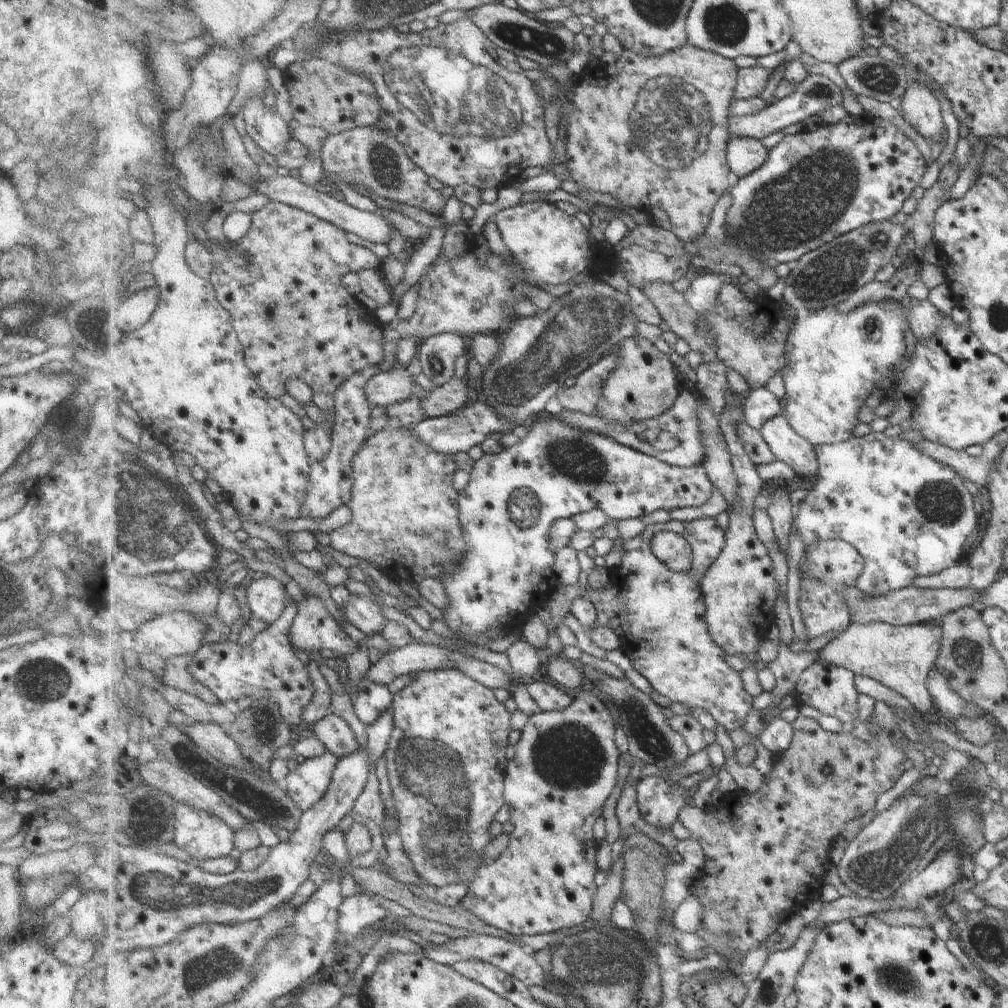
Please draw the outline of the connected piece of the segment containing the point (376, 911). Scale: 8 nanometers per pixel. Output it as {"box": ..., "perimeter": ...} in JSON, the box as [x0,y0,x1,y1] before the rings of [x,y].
{"box":[338,893,389,940],"perimeter":[[[359,893],[347,897],[340,906],[338,932],[346,940],[355,938],[368,926],[378,924],[387,915],[389,910],[381,906],[381,900],[375,895]]]}

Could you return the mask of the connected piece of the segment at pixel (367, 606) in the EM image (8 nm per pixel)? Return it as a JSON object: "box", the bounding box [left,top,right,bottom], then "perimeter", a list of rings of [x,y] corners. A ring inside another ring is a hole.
{"box":[344,595,388,635],"perimeter":[[[351,595],[344,609],[346,618],[366,635],[381,633],[388,621],[380,607],[367,596]]]}

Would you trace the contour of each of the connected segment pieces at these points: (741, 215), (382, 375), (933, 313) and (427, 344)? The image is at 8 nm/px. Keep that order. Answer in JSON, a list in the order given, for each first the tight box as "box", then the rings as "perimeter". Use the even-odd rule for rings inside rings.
[{"box":[723,115,924,264],"perimeter":[[[847,115],[838,123],[821,124],[812,131],[797,131],[792,135],[785,135],[772,149],[763,167],[758,168],[752,175],[742,177],[741,180],[732,186],[729,190],[731,194],[731,206],[725,216],[725,225],[723,229],[725,234],[734,236],[745,243],[762,261],[771,262],[771,264],[791,263],[800,259],[805,253],[814,251],[824,244],[831,242],[837,235],[842,235],[860,226],[874,222],[893,219],[893,216],[900,210],[901,204],[909,198],[909,194],[915,186],[919,184],[921,175],[924,172],[923,158],[917,149],[917,146],[889,120],[879,120],[871,117],[857,118],[853,115]]]},{"box":[364,364,422,407],"perimeter":[[[397,364],[395,369],[377,373],[364,386],[364,392],[375,407],[386,407],[410,399],[415,394],[419,396],[422,389],[407,367]]]},{"box":[908,300,940,341],"perimeter":[[[910,300],[910,314],[908,315],[913,336],[919,341],[929,339],[938,329],[940,321],[939,310],[927,300]]]},{"box":[417,333,469,388],"perimeter":[[[443,333],[422,340],[417,347],[417,359],[422,372],[430,377],[434,388],[447,384],[455,376],[457,356],[469,356],[469,337],[461,333]]]}]

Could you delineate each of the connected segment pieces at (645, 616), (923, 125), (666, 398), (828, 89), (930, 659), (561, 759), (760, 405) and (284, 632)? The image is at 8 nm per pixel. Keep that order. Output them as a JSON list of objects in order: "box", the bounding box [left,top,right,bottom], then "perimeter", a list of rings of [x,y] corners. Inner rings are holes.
[{"box":[581,517,753,732],"perimeter":[[[703,517],[692,521],[667,521],[649,525],[634,538],[622,539],[622,563],[610,572],[606,586],[600,590],[590,588],[581,595],[589,599],[598,612],[598,622],[620,636],[624,654],[635,669],[640,664],[645,668],[648,682],[659,694],[671,702],[679,702],[689,708],[703,708],[720,723],[725,732],[744,728],[749,713],[753,710],[753,697],[746,691],[740,672],[725,662],[726,650],[713,640],[706,619],[704,594],[699,588],[699,579],[724,551],[727,532],[717,524],[715,517]],[[673,531],[681,535],[692,548],[693,561],[689,574],[667,568],[653,552],[651,540],[659,532]]]},{"box":[901,81,943,145],"perimeter":[[[911,81],[901,98],[903,120],[930,145],[941,138],[943,120],[938,101],[919,81]]]},{"box":[593,335,685,424],"perimeter":[[[638,335],[625,339],[619,346],[620,350],[617,353],[622,356],[621,364],[618,364],[606,382],[604,398],[599,403],[600,412],[593,415],[627,424],[629,421],[644,421],[658,417],[671,409],[685,387],[677,380],[677,372],[669,360],[669,355]]]},{"box":[728,74,842,139],"perimeter":[[[810,74],[807,76],[797,88],[797,90],[789,95],[777,100],[775,103],[769,105],[761,112],[752,115],[730,115],[728,118],[728,131],[730,136],[735,137],[749,137],[754,139],[765,138],[773,132],[782,131],[783,128],[800,122],[803,124],[804,120],[809,117],[819,115],[821,111],[826,111],[828,108],[842,104],[841,88],[823,75]]]},{"box":[818,623,940,716],"perimeter":[[[855,623],[829,641],[818,655],[824,665],[848,668],[855,674],[869,676],[907,698],[923,716],[933,713],[933,705],[924,682],[937,658],[940,624],[917,623],[893,626],[887,623]]]},{"box":[457,688,621,936],"perimeter":[[[581,688],[573,704],[565,710],[534,714],[521,730],[504,782],[504,797],[511,806],[509,821],[513,824],[507,849],[504,855],[482,865],[478,877],[457,905],[512,935],[533,936],[558,933],[563,928],[578,929],[593,912],[593,899],[597,894],[593,876],[598,870],[595,848],[599,842],[594,827],[617,786],[621,758],[615,744],[618,727],[615,718],[605,701],[591,692],[593,689]]]},{"box":[742,388,784,432],"perimeter":[[[767,388],[752,390],[747,400],[742,403],[746,422],[760,432],[762,424],[784,411],[784,406],[773,392]]]},{"box":[184,599,315,732],"perimeter":[[[288,599],[288,606],[283,615],[265,630],[255,634],[250,644],[239,642],[202,643],[200,649],[184,659],[188,671],[205,686],[208,686],[220,702],[239,700],[249,696],[252,700],[268,698],[279,705],[280,714],[285,722],[301,732],[305,728],[303,708],[313,702],[315,686],[309,678],[307,666],[297,658],[291,648],[288,633],[298,613],[297,602]]]}]

